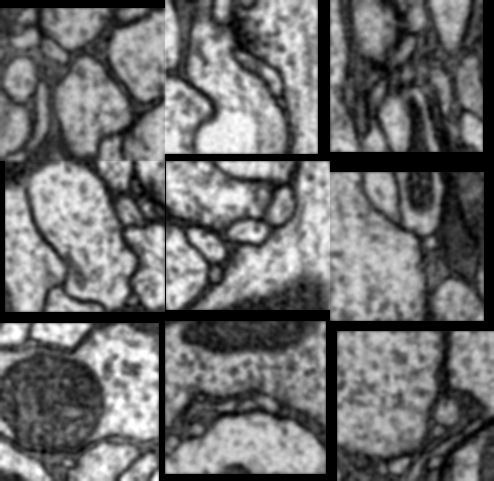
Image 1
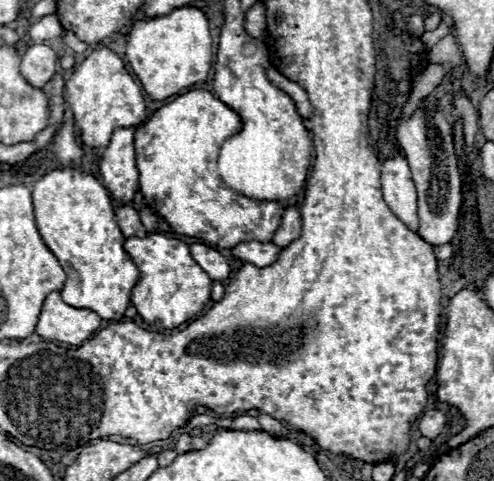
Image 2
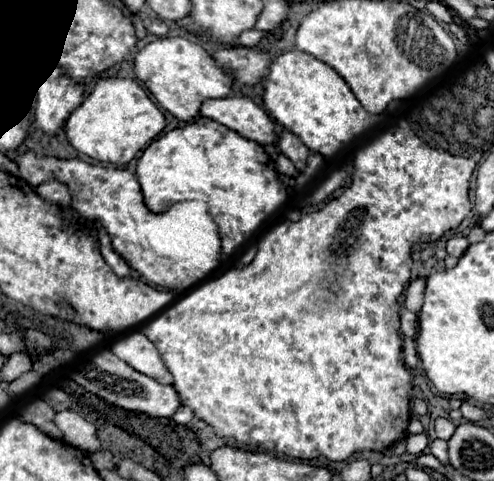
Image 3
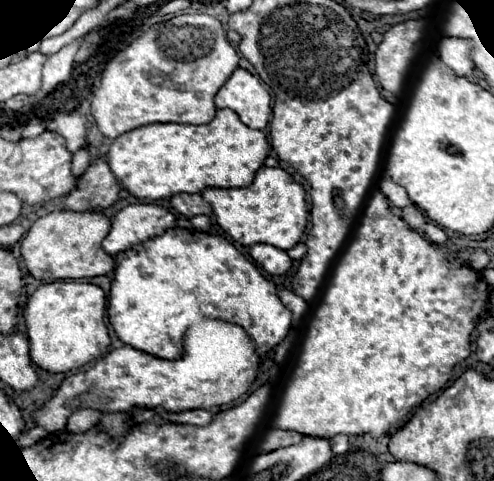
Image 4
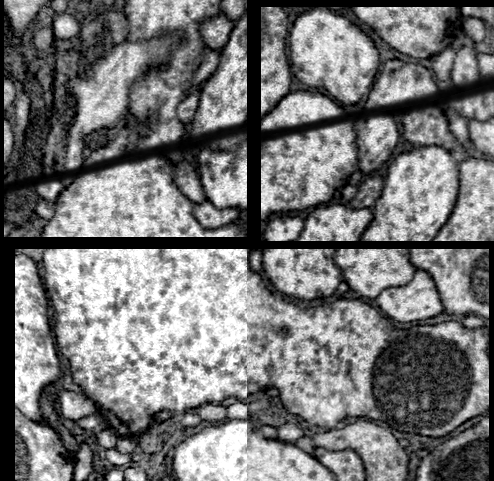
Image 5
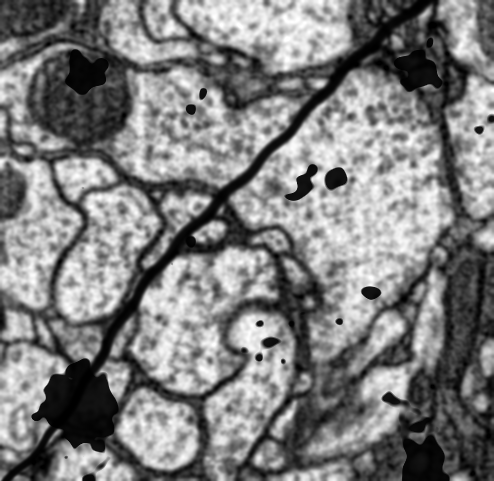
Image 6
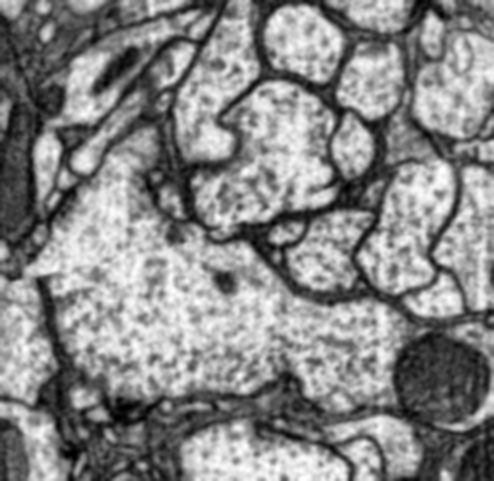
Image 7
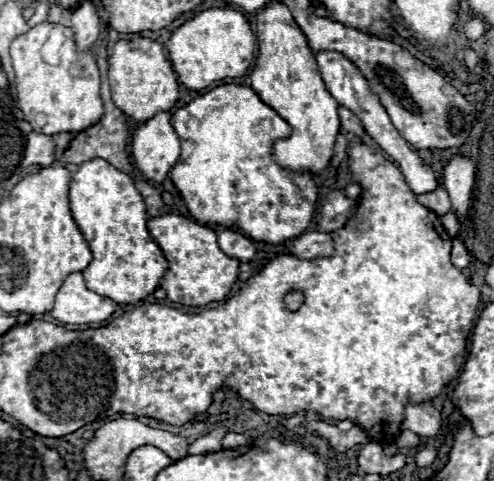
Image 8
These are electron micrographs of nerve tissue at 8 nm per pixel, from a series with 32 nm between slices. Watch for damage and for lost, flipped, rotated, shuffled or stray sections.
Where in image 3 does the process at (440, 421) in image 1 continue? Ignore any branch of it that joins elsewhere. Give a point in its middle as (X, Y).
(359, 471)

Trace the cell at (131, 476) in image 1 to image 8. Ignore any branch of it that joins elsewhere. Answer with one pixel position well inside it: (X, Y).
(142, 465)

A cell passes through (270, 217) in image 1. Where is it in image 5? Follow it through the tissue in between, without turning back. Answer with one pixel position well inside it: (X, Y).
(188, 181)

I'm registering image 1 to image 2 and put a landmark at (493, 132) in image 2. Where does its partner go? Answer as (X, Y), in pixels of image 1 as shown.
(469, 100)

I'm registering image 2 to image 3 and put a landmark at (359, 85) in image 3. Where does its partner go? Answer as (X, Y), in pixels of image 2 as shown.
(44, 257)

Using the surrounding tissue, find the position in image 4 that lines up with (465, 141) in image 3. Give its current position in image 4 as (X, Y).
(346, 69)

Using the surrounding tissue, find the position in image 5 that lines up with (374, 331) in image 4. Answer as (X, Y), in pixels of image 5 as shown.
(136, 314)

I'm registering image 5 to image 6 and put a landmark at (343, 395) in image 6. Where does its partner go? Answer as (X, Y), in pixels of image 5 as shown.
(145, 98)

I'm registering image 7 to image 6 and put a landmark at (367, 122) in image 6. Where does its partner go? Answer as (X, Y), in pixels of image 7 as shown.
(134, 353)

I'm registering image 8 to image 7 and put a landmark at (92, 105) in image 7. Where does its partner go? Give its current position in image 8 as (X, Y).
(418, 124)

